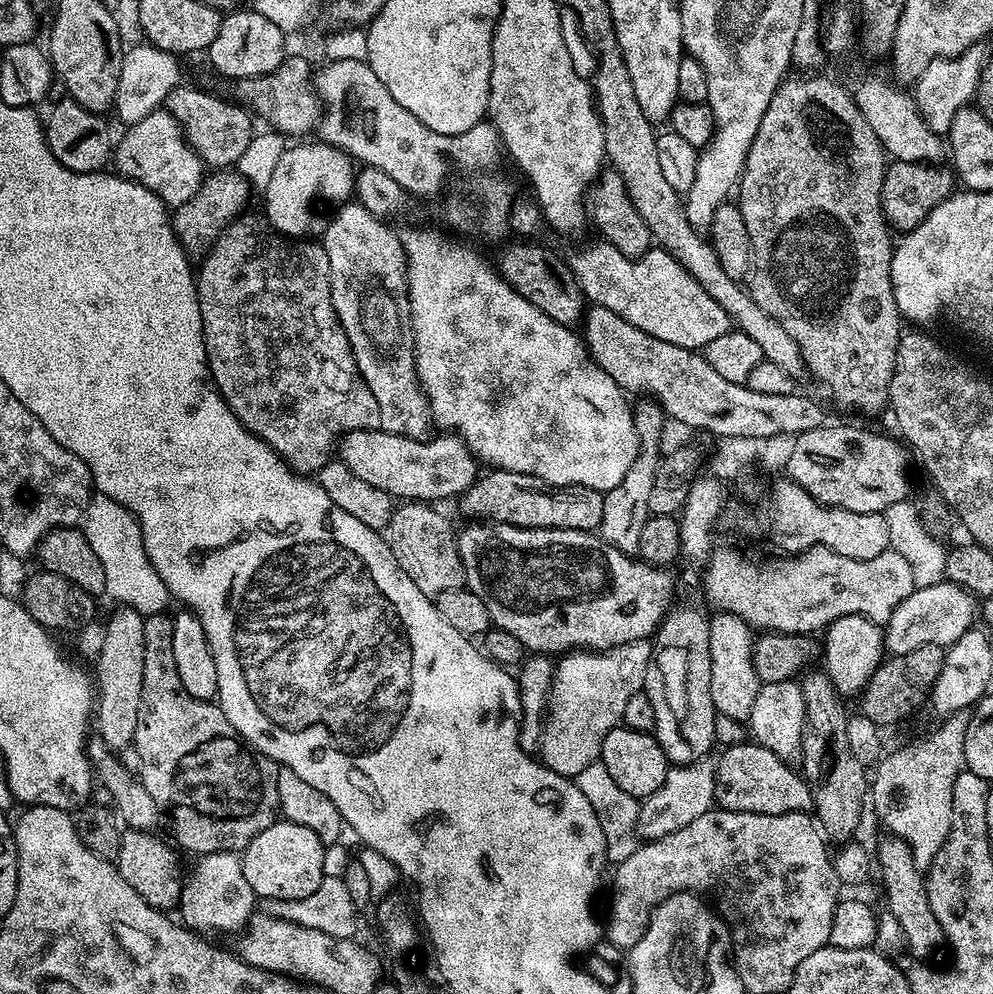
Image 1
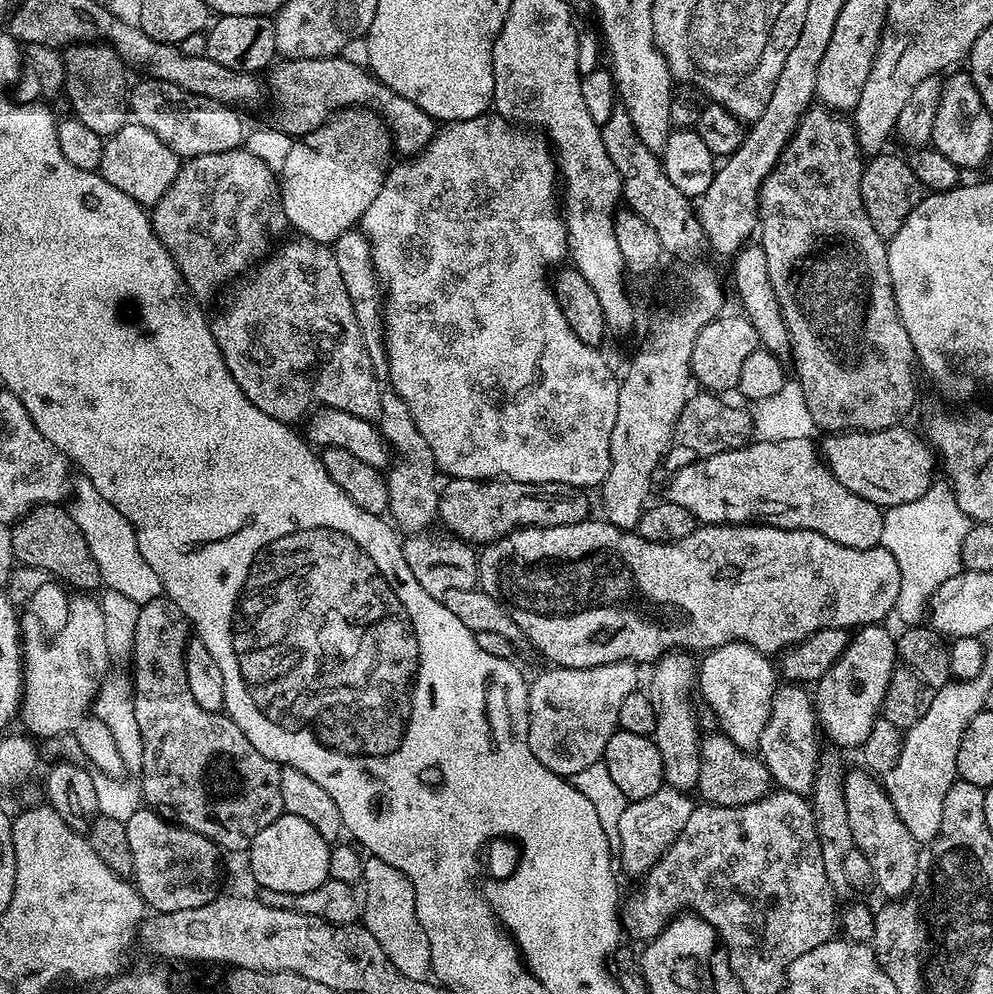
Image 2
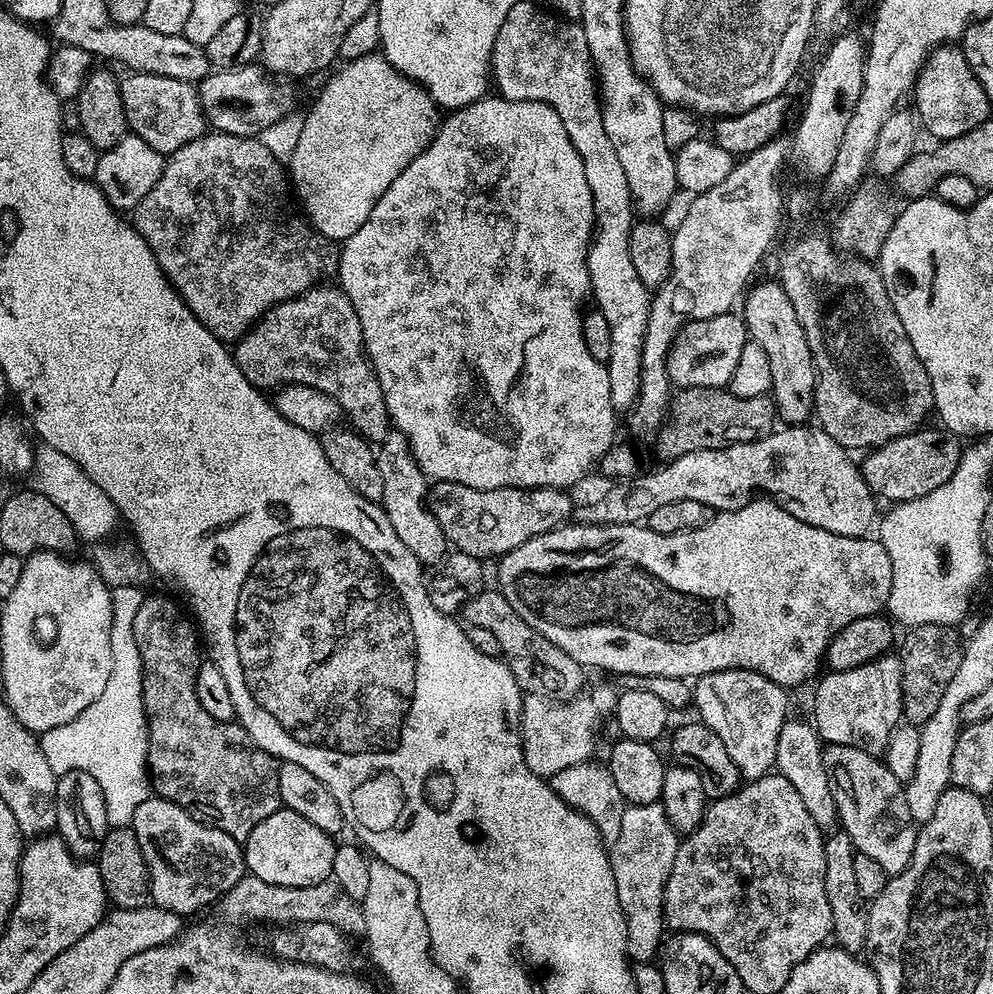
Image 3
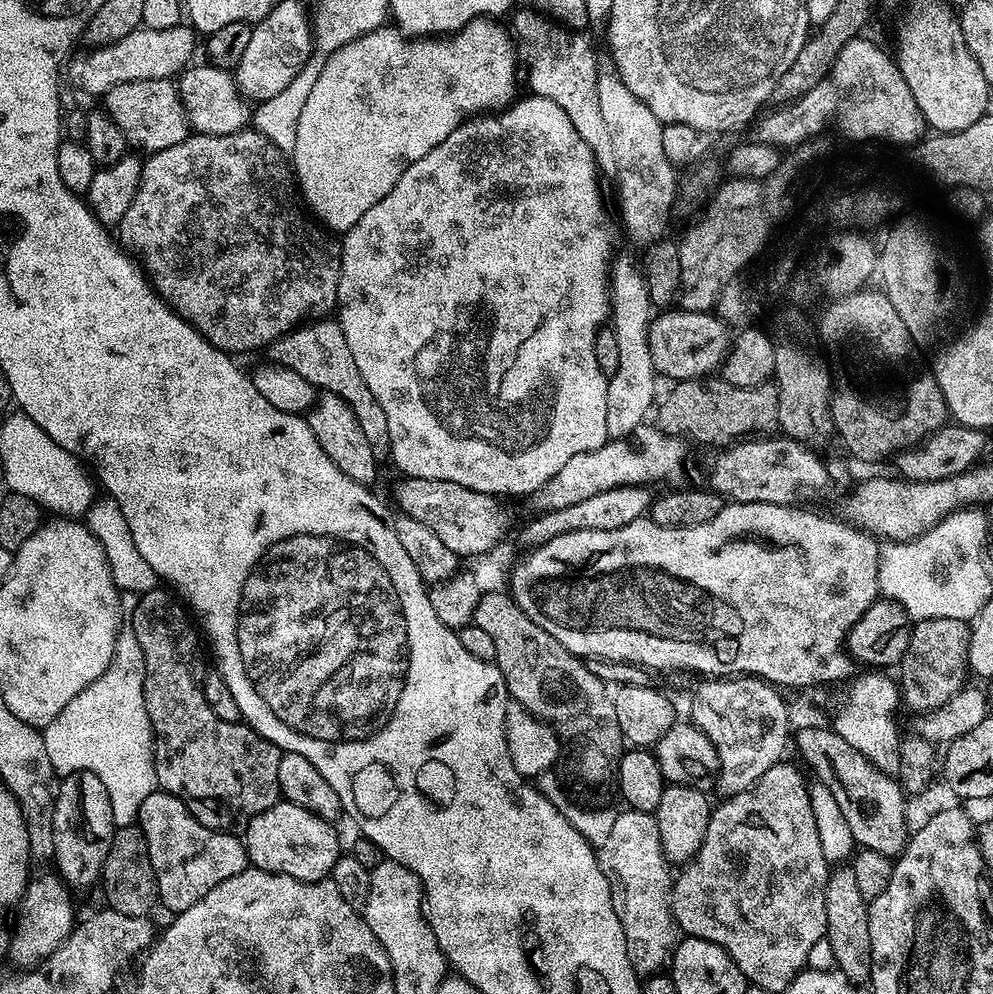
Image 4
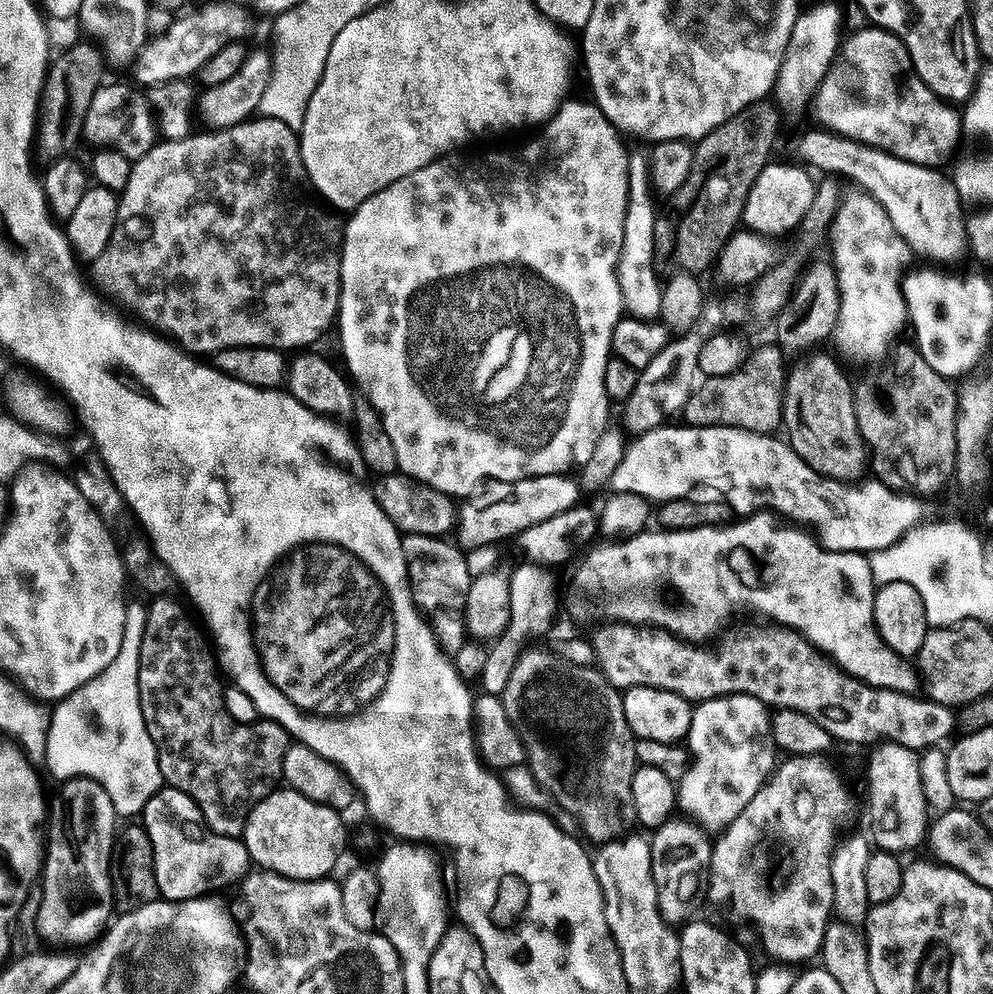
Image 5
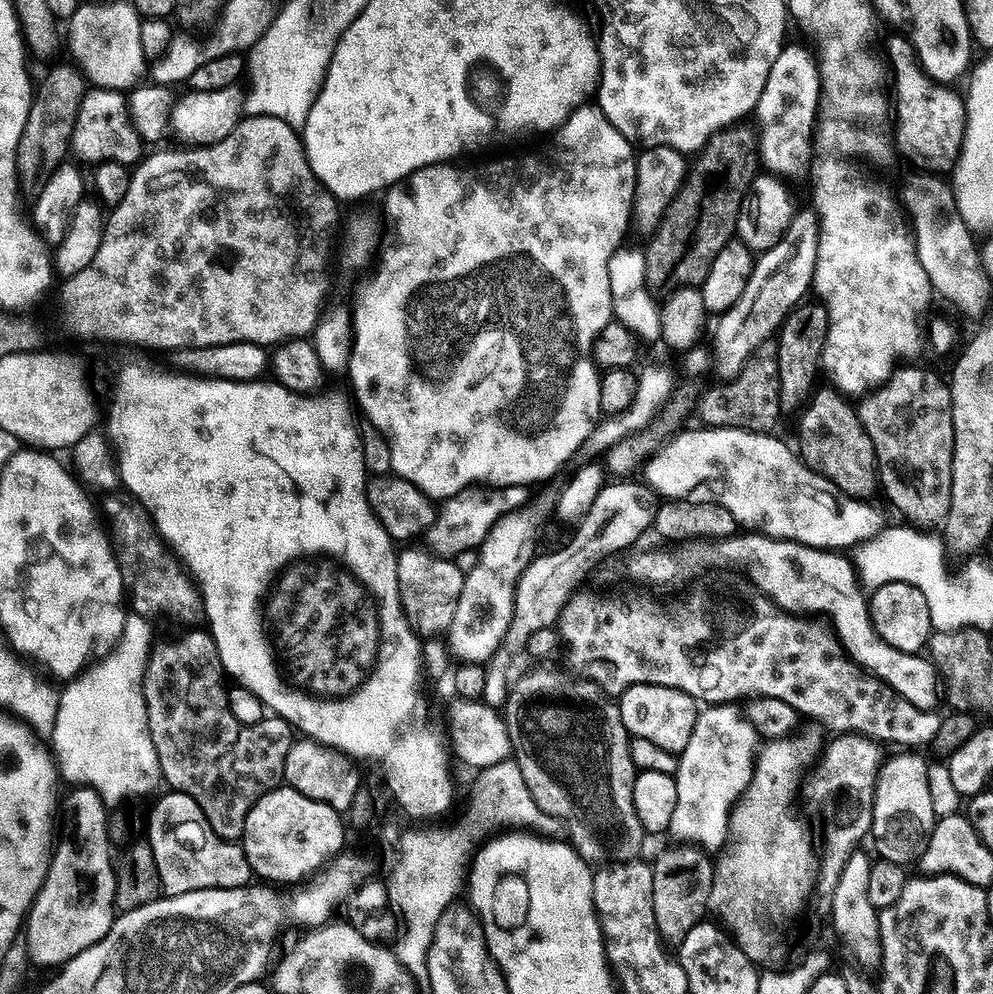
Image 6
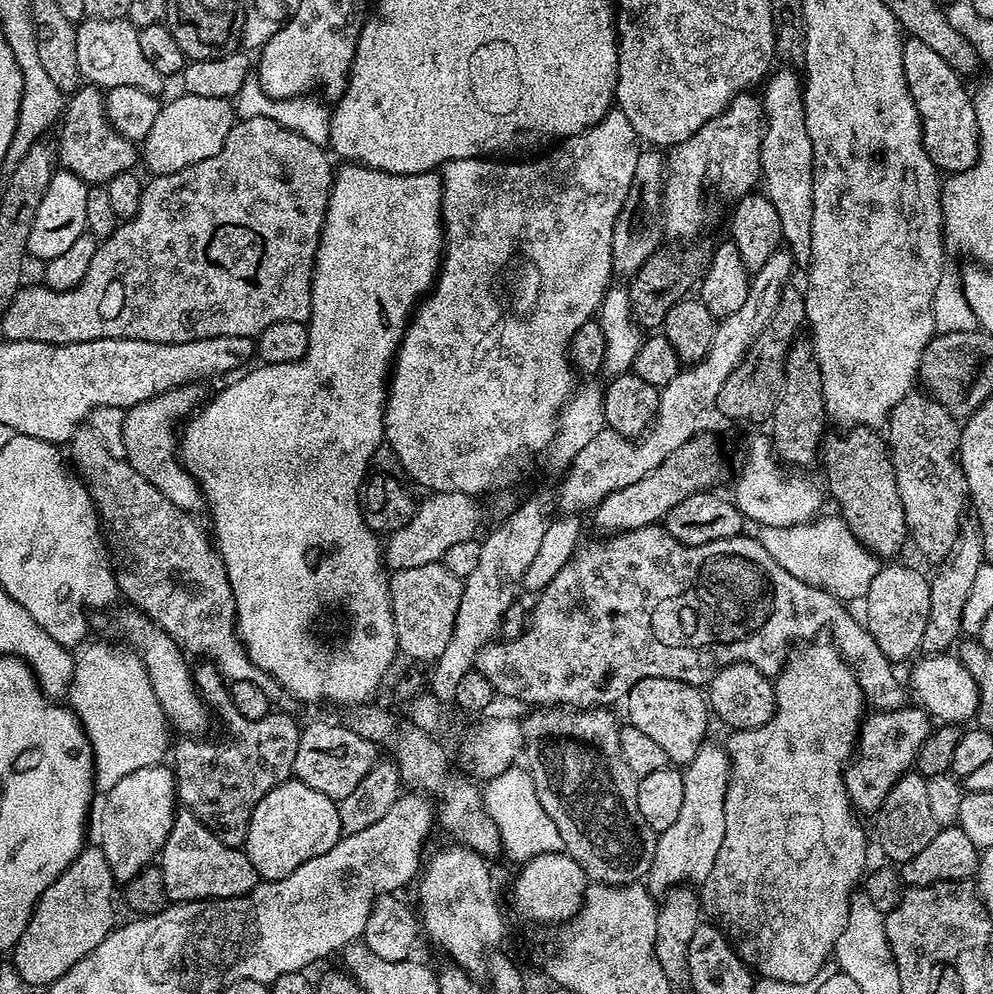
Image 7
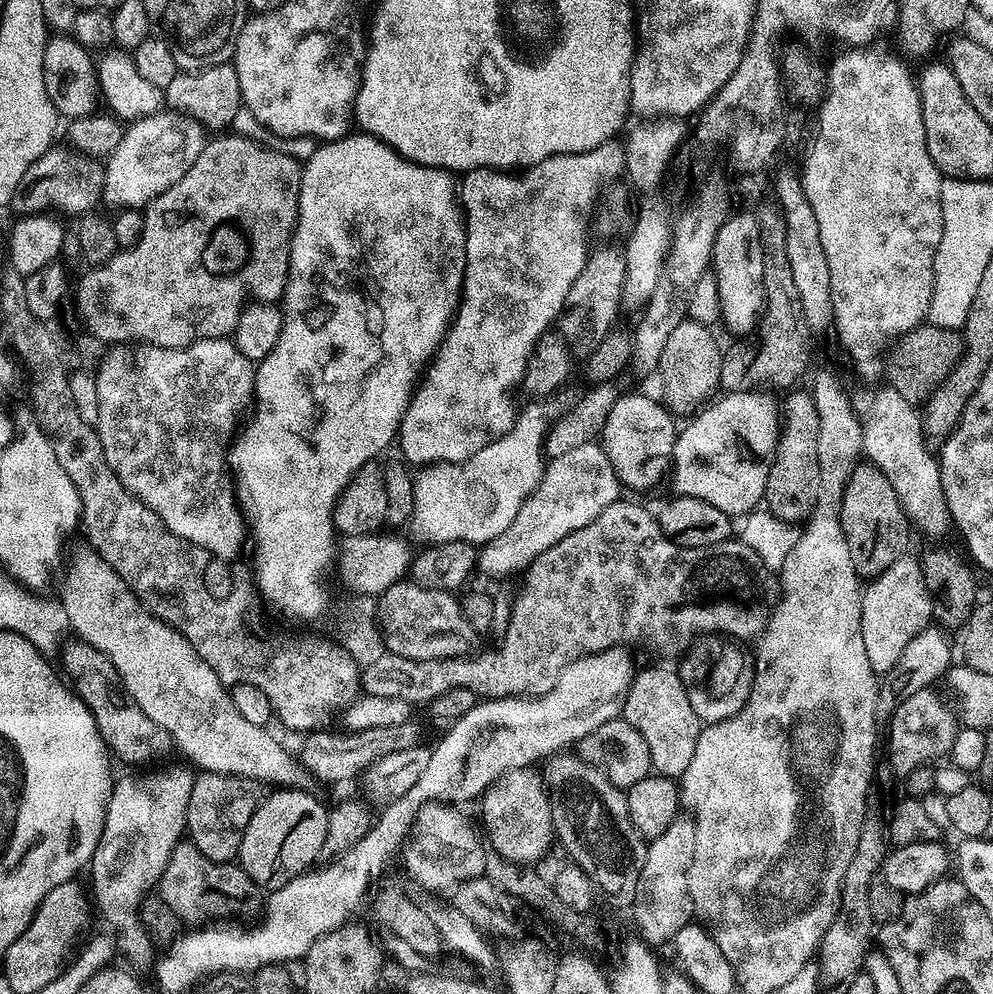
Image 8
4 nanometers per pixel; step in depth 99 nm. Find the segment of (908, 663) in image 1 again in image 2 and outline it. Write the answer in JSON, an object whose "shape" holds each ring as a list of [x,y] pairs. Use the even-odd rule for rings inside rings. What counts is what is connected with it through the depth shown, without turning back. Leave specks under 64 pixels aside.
{"shape":[[[924,626],[905,627],[903,629],[905,632],[899,633],[896,642],[896,669],[886,690],[882,716],[901,730],[912,728],[914,722],[918,722],[918,718],[922,718],[922,714],[930,710],[930,702],[938,698],[938,690],[949,684],[952,676],[949,645],[945,643],[939,632],[925,628]]]}

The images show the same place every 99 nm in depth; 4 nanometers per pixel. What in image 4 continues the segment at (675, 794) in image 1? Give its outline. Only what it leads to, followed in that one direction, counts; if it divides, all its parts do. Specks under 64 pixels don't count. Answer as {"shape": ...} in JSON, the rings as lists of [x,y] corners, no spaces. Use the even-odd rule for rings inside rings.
{"shape":[[[621,811],[606,842],[598,848],[596,857],[602,866],[602,874],[606,874],[610,882],[614,914],[618,914],[622,934],[626,934],[626,954],[632,969],[641,978],[663,973],[669,967],[682,933],[672,917],[670,897],[674,876],[668,873],[670,862],[662,850],[655,815],[651,812]]]}

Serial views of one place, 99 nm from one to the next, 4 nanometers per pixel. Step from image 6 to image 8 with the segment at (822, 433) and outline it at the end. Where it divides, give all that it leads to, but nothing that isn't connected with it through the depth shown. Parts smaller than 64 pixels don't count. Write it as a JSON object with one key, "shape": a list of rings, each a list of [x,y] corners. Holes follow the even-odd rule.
{"shape":[[[857,463],[856,469],[850,474],[848,483],[844,485],[844,497],[840,503],[840,525],[842,534],[846,534],[846,546],[850,546],[854,570],[861,578],[880,576],[909,551],[908,515],[900,505],[900,499],[890,478],[886,478],[886,474],[874,463]]]}

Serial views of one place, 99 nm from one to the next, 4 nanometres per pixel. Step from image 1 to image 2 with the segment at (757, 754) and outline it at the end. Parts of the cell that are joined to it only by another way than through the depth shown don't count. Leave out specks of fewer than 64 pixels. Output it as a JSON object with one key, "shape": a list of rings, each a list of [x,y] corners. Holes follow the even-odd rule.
{"shape":[[[719,730],[705,735],[700,742],[700,773],[696,783],[700,800],[718,806],[746,806],[758,802],[773,791],[774,781],[759,755],[734,746],[730,738]]]}

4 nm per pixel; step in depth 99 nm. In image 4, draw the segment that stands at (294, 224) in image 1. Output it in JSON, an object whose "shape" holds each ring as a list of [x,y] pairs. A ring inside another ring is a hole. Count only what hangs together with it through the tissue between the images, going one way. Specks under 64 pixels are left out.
{"shape":[[[477,18],[469,21],[451,37],[448,44],[448,52],[428,52],[428,42],[422,38],[409,38],[395,26],[375,28],[372,32],[366,32],[351,40],[349,44],[342,45],[337,52],[328,57],[328,61],[322,66],[318,78],[314,82],[314,90],[306,97],[306,106],[302,106],[302,118],[298,118],[298,138],[294,142],[294,150],[290,154],[290,163],[294,169],[296,183],[302,193],[302,199],[308,205],[313,216],[324,225],[325,228],[336,234],[350,231],[396,184],[397,173],[395,170],[403,170],[418,158],[430,154],[438,142],[446,142],[450,134],[465,120],[475,114],[492,114],[502,110],[517,99],[516,93],[516,58],[518,62],[518,48],[510,35],[509,29],[499,24],[496,18]]]}

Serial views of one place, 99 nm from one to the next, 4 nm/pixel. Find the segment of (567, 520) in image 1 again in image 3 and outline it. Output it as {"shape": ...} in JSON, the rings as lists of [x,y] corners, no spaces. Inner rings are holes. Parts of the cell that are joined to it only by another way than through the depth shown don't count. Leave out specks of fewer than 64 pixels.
{"shape":[[[435,481],[429,487],[428,509],[434,514],[438,526],[446,534],[449,545],[455,551],[475,556],[481,562],[504,556],[510,550],[522,546],[522,542],[530,542],[530,538],[538,538],[550,530],[561,527],[573,515],[574,503],[569,493],[562,488],[495,488],[481,490],[474,486],[462,486],[462,482]]]}

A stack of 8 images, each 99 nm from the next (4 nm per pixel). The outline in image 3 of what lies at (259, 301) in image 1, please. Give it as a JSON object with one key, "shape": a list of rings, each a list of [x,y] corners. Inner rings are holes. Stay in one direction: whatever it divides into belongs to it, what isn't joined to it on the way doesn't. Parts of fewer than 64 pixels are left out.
{"shape":[[[324,287],[311,288],[270,309],[250,332],[235,341],[236,365],[261,390],[275,390],[286,384],[313,384],[338,402],[355,431],[379,446],[390,430],[390,421],[382,386],[378,386],[372,363],[364,352],[362,326],[344,289]]]}

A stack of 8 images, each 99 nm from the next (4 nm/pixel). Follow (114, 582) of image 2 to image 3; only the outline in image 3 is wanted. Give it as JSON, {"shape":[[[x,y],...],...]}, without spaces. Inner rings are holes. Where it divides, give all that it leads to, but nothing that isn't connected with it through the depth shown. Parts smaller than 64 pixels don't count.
{"shape":[[[47,446],[37,447],[34,452],[35,476],[35,491],[46,494],[46,498],[50,498],[50,502],[54,502],[54,506],[58,506],[58,510],[62,510],[66,518],[70,518],[70,526],[74,526],[81,541],[104,540],[115,530],[118,513],[114,502],[106,498],[102,486],[94,483],[86,474],[86,470],[82,470],[82,466],[74,462],[74,458],[66,458],[62,450]]]}

